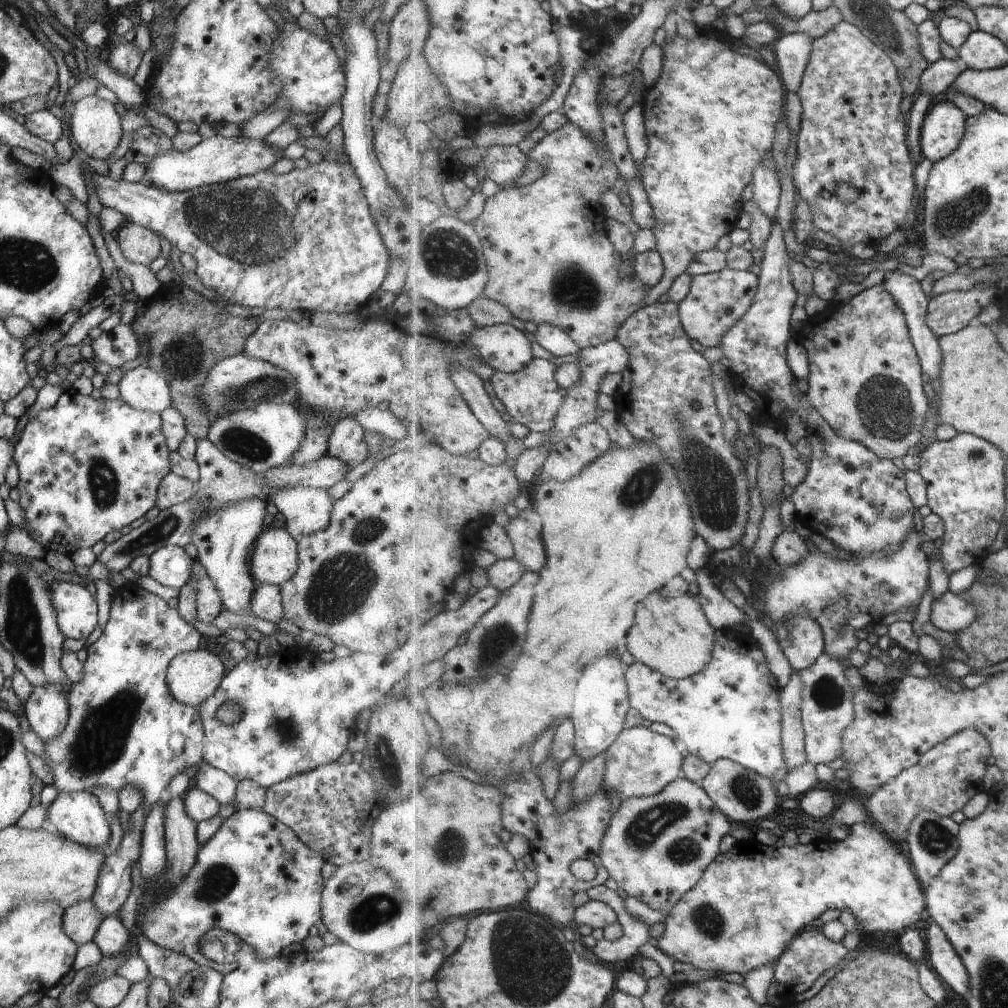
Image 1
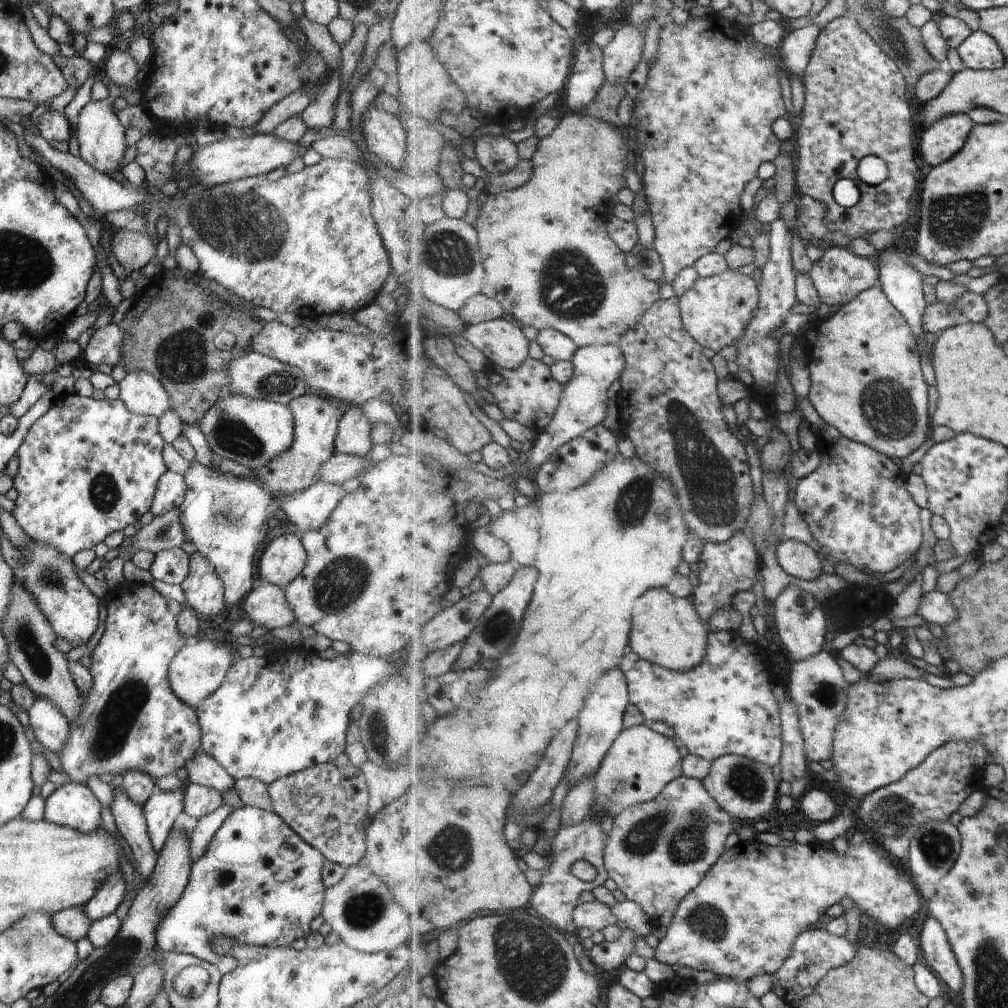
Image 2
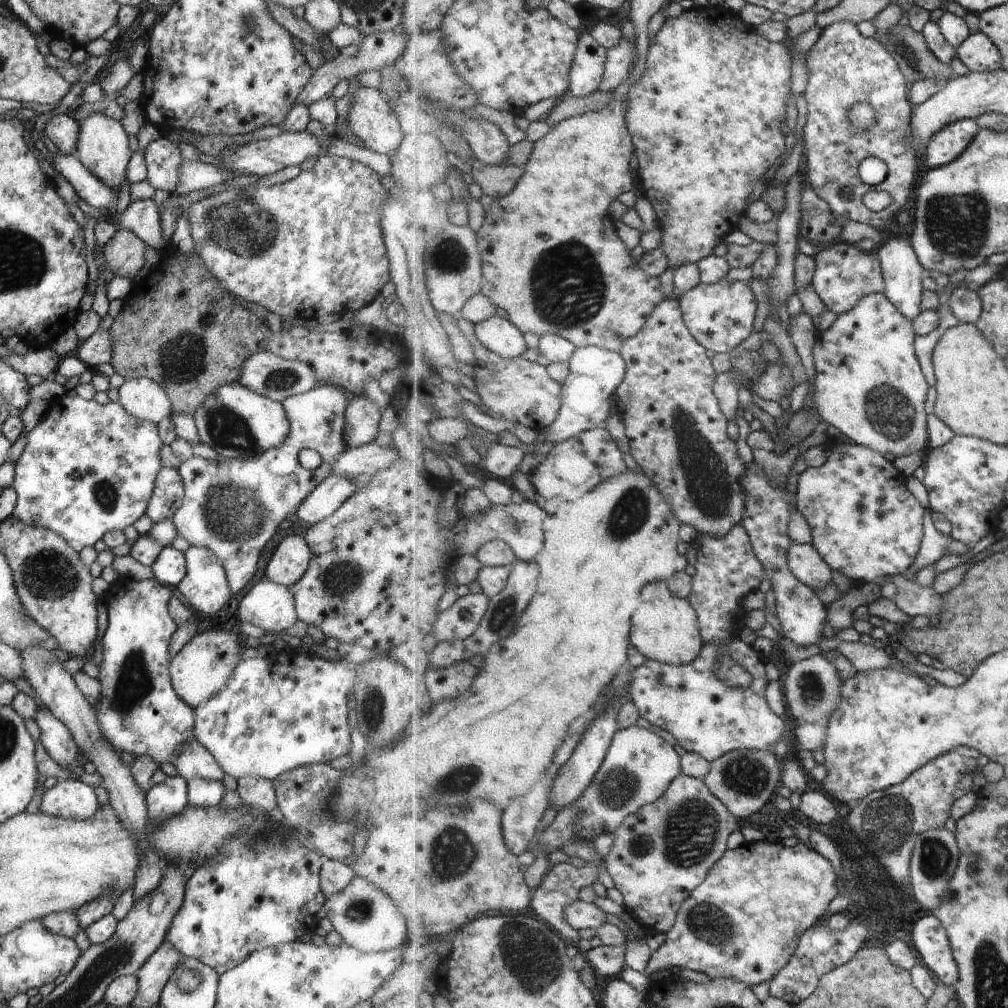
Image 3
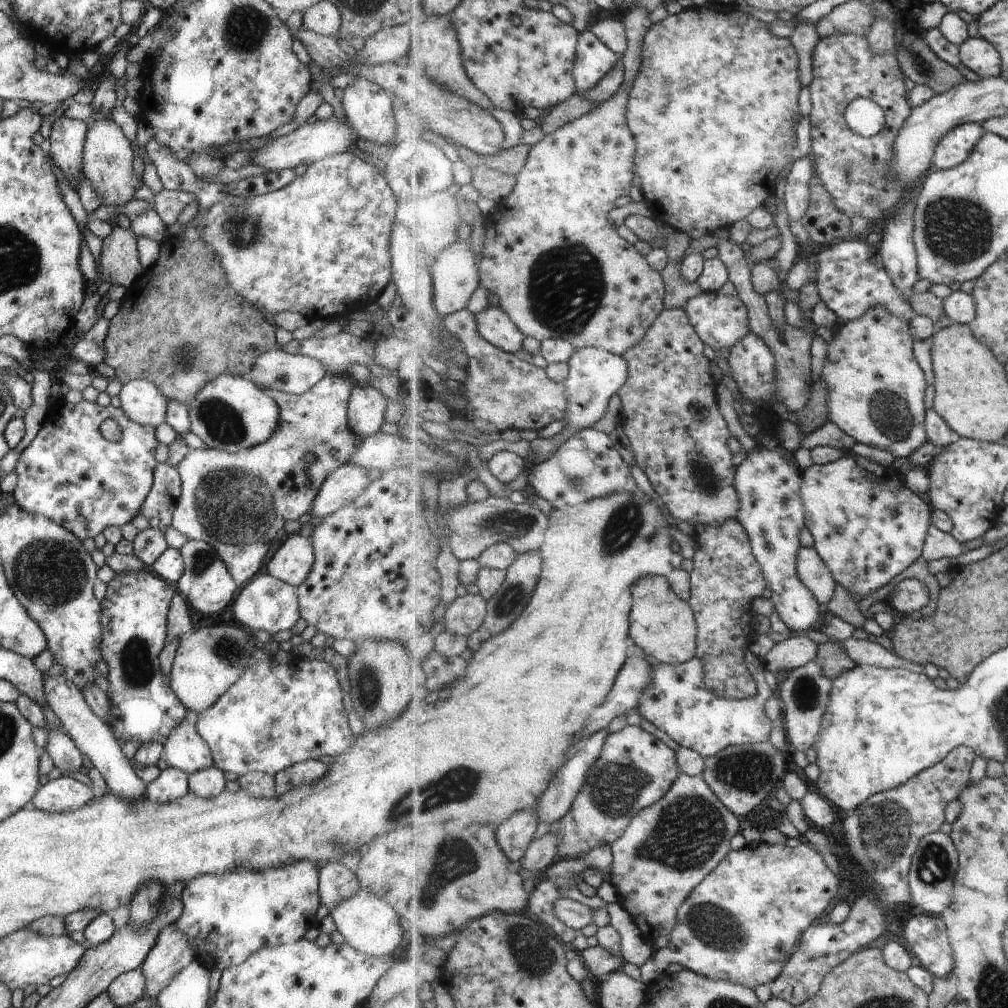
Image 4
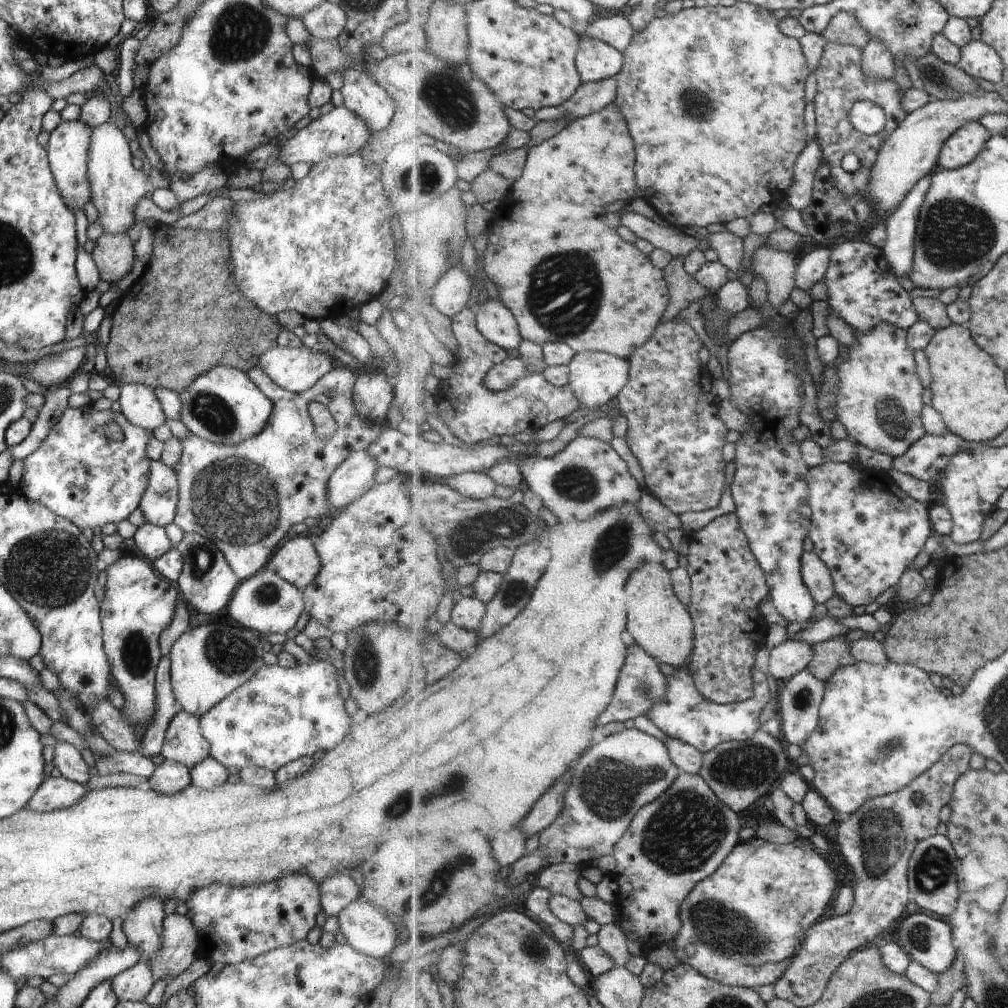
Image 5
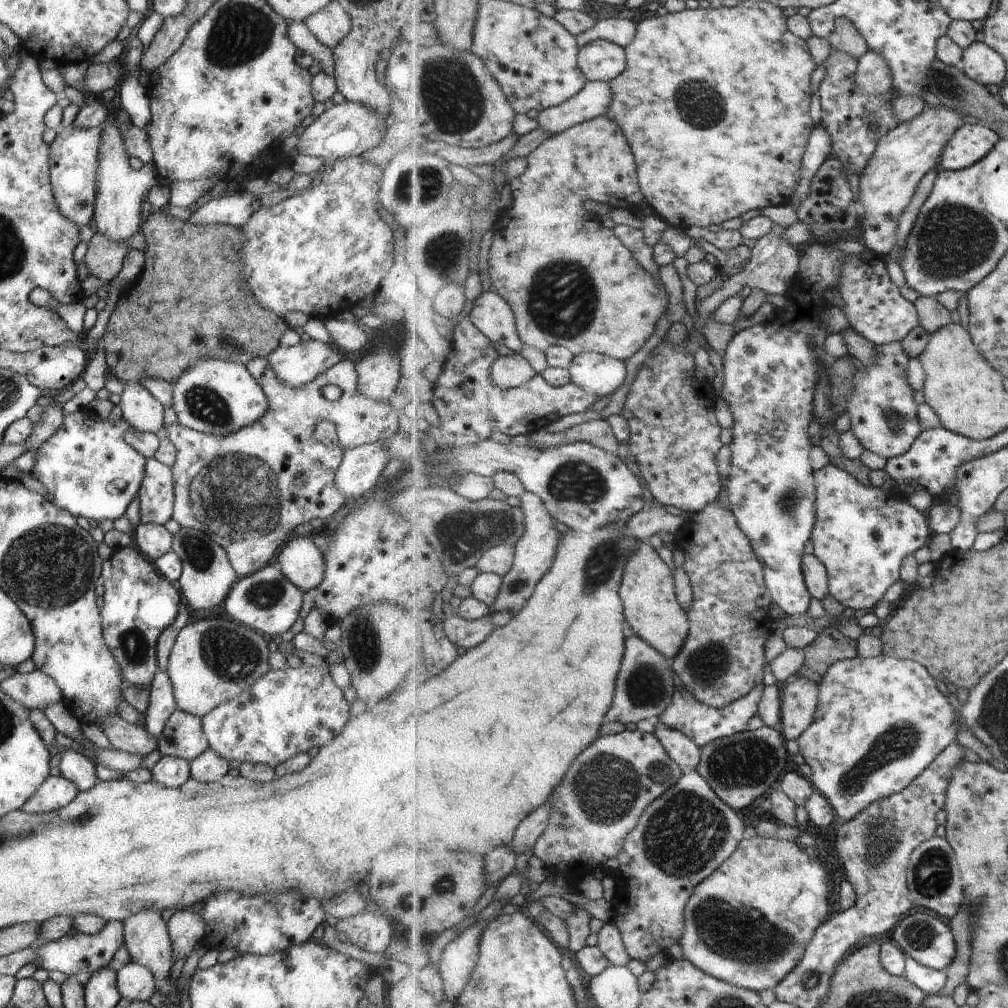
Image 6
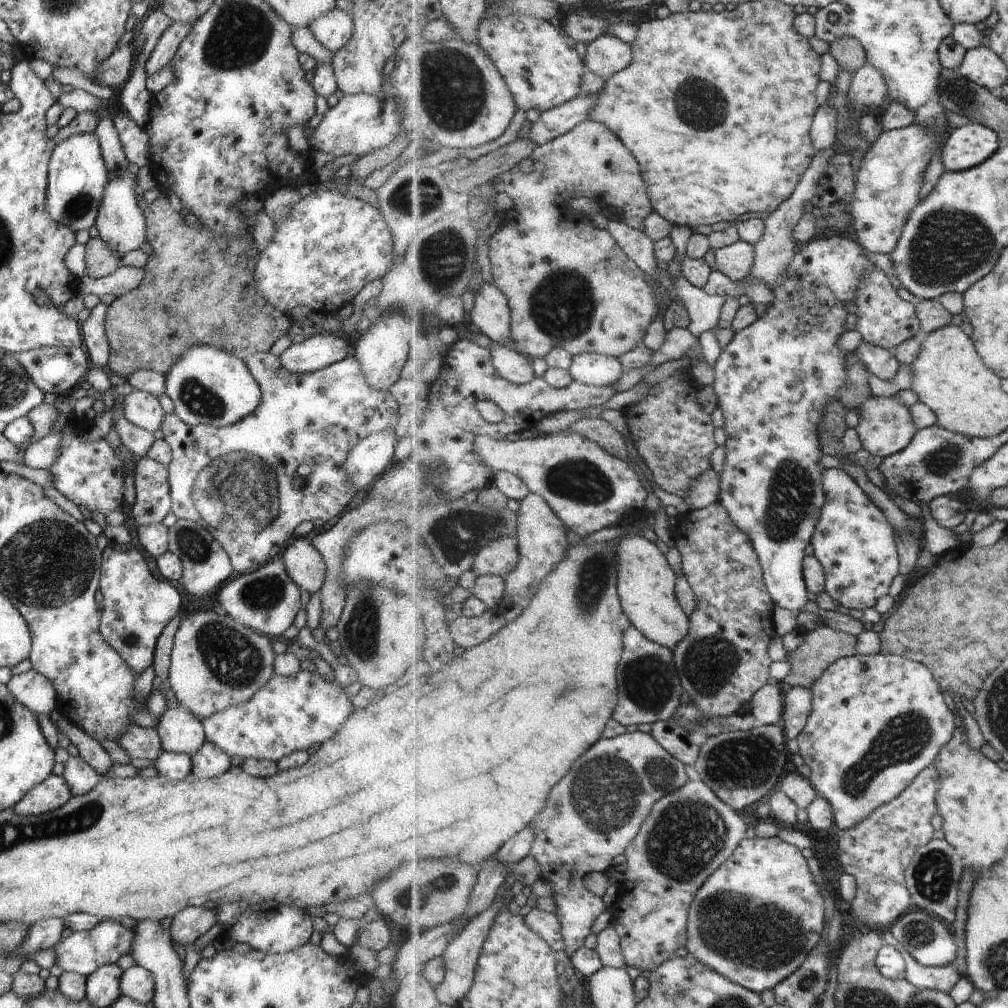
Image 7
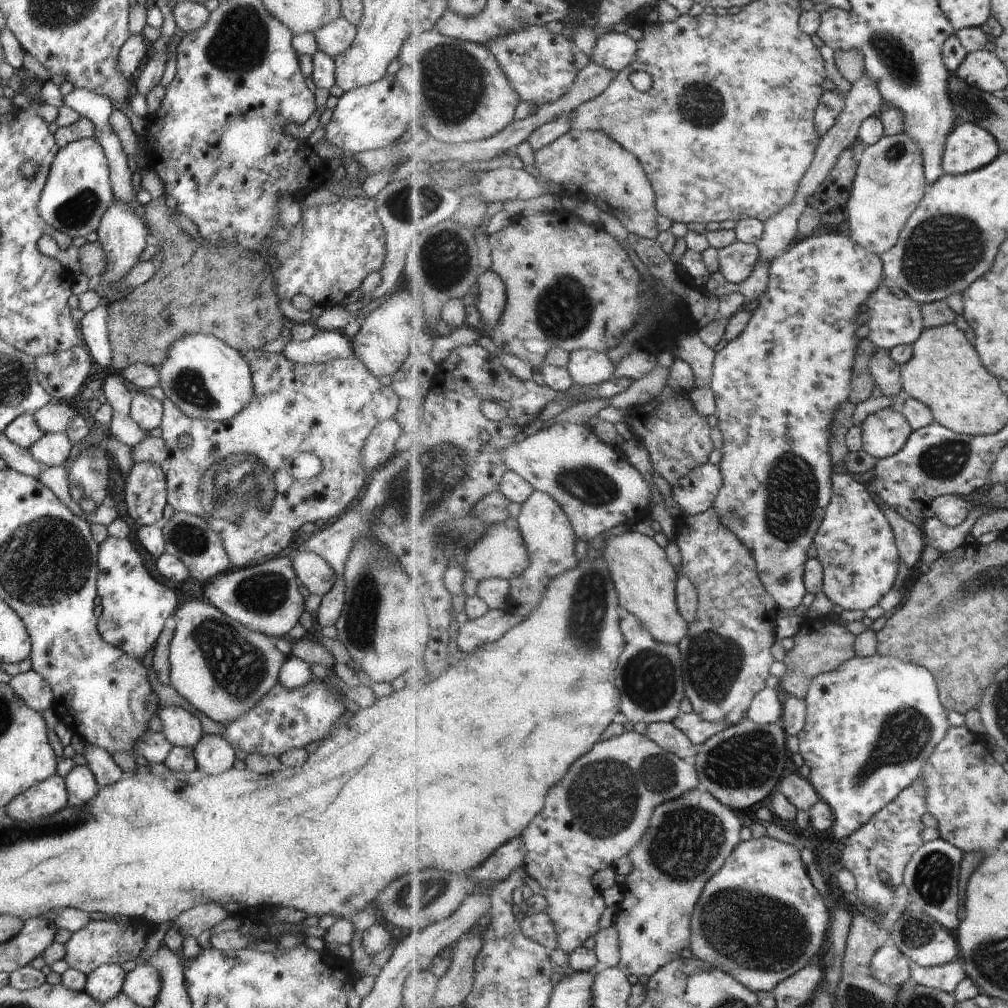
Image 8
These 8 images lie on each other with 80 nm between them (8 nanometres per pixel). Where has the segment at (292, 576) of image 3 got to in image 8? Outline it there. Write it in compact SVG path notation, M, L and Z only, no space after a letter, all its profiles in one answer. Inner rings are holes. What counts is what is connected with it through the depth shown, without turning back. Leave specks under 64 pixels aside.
M301 548L292 550L289 556L296 579L309 593L322 597L332 589L336 582L334 572L321 556Z

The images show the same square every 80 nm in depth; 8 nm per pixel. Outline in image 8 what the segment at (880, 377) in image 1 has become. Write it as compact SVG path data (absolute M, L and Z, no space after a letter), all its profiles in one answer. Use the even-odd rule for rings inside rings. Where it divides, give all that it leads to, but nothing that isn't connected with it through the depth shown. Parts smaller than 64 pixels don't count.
M896 407L867 416L861 424L865 452L879 459L895 456L912 436L912 426Z

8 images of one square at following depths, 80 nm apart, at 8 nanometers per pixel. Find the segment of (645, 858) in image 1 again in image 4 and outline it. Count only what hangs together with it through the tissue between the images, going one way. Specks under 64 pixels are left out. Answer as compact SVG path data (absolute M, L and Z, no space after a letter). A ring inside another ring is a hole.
M680 773L672 789L649 808L633 816L625 834L612 845L613 863L610 881L617 887L621 905L643 930L647 940L656 936L669 938L678 923L678 910L689 895L705 880L731 852L731 839L739 833L739 818L725 806L701 777Z

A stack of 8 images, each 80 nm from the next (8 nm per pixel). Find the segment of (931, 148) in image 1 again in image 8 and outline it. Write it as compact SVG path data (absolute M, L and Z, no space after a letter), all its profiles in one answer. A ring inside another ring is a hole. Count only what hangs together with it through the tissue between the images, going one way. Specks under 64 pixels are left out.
M959 122L944 150L946 174L972 173L991 164L1001 152L998 140L977 123Z

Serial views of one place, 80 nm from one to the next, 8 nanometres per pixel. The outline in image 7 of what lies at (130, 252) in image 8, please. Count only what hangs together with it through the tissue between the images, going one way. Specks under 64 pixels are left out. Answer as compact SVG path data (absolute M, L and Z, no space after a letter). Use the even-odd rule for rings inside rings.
M129 172L119 174L117 178L111 178L107 174L107 184L101 194L101 202L97 208L94 225L98 231L98 236L107 244L111 250L117 252L119 259L127 252L139 249L145 240L145 222L143 211L137 206L140 190L137 185L136 175Z

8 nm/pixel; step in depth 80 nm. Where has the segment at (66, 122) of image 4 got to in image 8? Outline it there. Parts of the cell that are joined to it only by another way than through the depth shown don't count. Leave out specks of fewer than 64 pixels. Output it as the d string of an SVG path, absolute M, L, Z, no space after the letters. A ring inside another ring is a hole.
M94 138L66 144L58 149L51 161L44 187L37 199L38 215L51 228L71 238L84 237L95 231L101 215L114 198L108 174L108 160Z

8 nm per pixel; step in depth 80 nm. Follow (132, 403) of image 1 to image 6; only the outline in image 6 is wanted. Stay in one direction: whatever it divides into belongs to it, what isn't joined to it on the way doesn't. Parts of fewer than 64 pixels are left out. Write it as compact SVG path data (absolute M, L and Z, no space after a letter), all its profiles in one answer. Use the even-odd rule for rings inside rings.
M125 383L123 392L118 396L121 417L124 422L137 431L155 433L163 423L163 405L141 384Z

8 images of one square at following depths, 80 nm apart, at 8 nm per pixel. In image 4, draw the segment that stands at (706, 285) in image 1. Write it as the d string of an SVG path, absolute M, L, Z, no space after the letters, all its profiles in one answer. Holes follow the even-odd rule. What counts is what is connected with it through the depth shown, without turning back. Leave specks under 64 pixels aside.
M702 292L698 297L692 298L684 309L701 340L717 349L723 348L723 346L731 348L751 331L748 308L739 296L730 297L722 295L720 292Z

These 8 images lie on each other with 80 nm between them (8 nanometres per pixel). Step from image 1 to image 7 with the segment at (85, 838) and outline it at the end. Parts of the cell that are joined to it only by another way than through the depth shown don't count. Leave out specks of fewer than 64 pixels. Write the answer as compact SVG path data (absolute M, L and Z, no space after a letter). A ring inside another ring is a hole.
M52 773L29 790L11 806L15 814L21 816L40 815L60 806L69 800L71 793L61 774Z

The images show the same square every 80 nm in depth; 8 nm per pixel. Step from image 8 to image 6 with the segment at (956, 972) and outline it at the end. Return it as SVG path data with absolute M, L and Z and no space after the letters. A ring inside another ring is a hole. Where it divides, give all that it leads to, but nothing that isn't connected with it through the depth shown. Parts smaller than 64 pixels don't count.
M906 955L906 977L914 982L928 995L939 995L946 989L948 983L948 972L937 970L917 962L911 955Z

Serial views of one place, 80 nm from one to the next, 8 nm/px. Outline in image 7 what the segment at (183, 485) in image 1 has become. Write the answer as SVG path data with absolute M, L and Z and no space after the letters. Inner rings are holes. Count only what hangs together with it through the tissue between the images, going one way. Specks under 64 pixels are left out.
M147 457L136 460L132 468L135 495L131 515L138 526L160 523L170 512L167 466Z

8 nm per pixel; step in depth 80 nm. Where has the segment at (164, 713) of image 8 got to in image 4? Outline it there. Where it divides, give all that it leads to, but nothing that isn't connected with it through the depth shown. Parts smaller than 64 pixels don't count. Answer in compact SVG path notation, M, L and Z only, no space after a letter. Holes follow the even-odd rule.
M187 711L162 742L163 759L187 774L210 767L212 756L206 742L197 734L195 711Z

